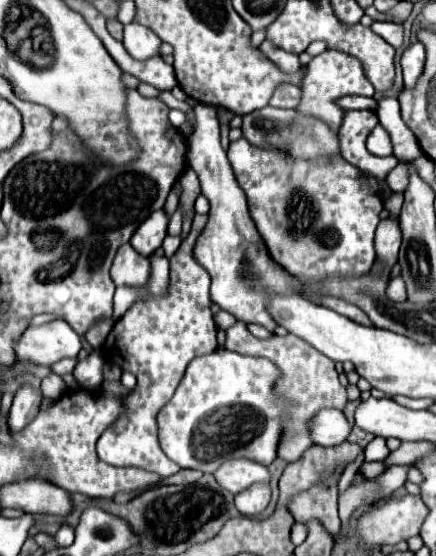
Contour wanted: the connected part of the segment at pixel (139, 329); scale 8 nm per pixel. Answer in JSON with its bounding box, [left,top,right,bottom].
[97,213,217,477]

